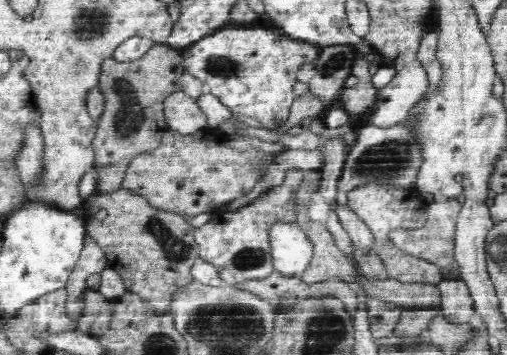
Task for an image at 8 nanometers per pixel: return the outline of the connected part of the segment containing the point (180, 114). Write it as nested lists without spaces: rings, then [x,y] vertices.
[[[183,90],[165,98],[164,114],[169,129],[182,135],[190,135],[207,127],[207,116],[201,106]]]

